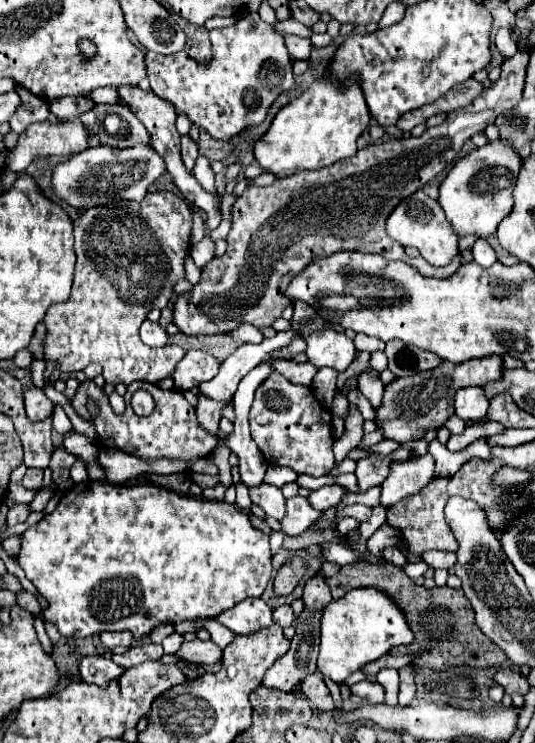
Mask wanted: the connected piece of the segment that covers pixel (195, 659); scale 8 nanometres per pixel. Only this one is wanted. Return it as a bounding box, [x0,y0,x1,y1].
[177,641,223,665]

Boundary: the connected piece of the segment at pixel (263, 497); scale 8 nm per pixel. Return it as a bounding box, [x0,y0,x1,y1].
[249,483,285,521]

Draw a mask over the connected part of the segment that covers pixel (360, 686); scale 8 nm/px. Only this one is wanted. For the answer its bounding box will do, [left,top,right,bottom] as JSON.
[351,681,385,705]

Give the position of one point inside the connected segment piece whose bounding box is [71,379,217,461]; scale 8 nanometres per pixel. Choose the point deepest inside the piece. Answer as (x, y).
(172, 431)

